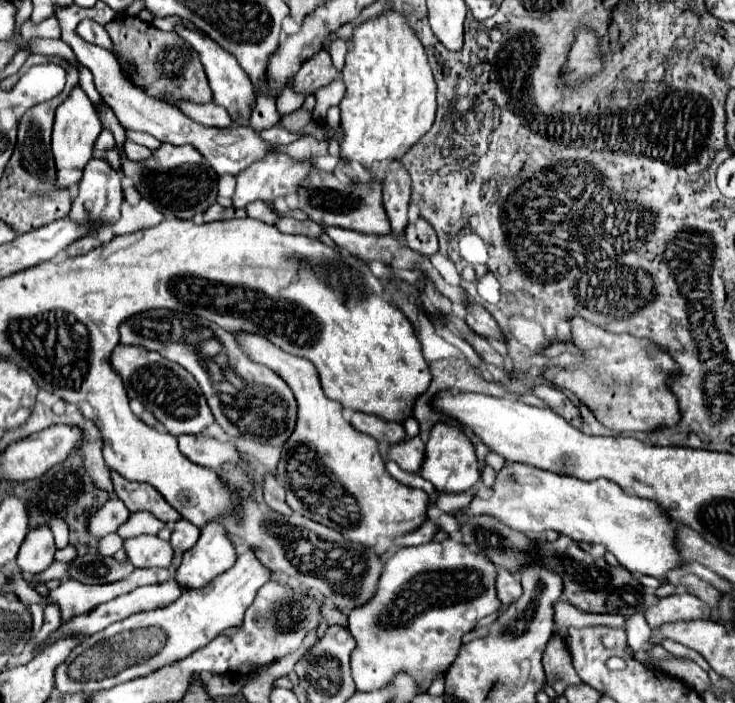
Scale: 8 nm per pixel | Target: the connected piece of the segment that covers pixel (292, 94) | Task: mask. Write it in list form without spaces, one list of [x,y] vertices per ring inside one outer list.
[[[292,79],[288,81],[288,87],[284,87],[284,91],[278,97],[278,113],[290,113],[294,109],[298,109],[304,103],[306,95],[296,95],[296,91],[292,91]]]

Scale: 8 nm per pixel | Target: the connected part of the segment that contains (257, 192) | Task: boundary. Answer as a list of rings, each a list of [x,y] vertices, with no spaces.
[[[272,153],[268,157],[264,157],[262,161],[254,163],[252,167],[248,167],[246,171],[242,171],[236,181],[236,191],[234,191],[234,207],[246,207],[248,203],[260,199],[260,201],[276,201],[278,197],[286,197],[290,193],[296,193],[296,189],[304,183],[304,177],[308,177],[308,169],[310,165],[308,163],[298,163],[298,161],[292,161],[288,155],[282,155],[282,153]]]

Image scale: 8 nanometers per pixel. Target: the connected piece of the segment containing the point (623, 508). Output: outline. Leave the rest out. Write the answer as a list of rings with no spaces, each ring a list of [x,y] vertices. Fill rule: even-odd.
[[[510,463],[496,471],[492,497],[474,497],[464,509],[456,511],[458,521],[476,515],[492,515],[506,527],[524,531],[526,535],[540,535],[554,529],[574,541],[588,541],[592,545],[602,543],[630,573],[644,573],[662,581],[666,581],[668,571],[682,563],[680,553],[672,545],[674,523],[666,519],[660,505],[628,495],[608,479],[596,479],[588,485],[576,477],[560,477],[538,467]]]

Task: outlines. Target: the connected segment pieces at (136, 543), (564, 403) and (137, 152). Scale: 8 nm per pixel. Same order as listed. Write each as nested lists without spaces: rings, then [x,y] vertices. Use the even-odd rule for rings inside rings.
[[[136,535],[124,541],[126,555],[134,567],[170,567],[172,547],[156,535]]]
[[[534,385],[530,389],[540,401],[544,401],[546,407],[550,407],[554,413],[564,417],[568,423],[578,425],[578,407],[556,387],[550,385]]]
[[[132,141],[124,143],[124,153],[132,161],[144,161],[144,159],[148,159],[148,155],[152,155],[152,151],[148,147],[142,147],[142,145],[132,143]]]

